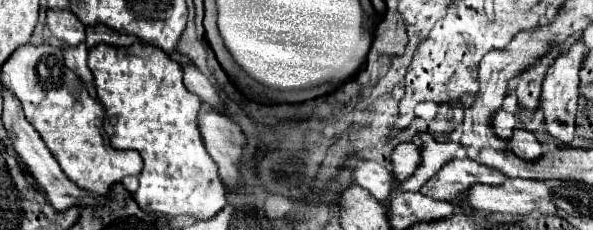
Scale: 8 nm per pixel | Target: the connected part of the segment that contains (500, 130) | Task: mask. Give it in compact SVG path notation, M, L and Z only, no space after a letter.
M498 111L494 115L494 123L492 123L492 129L494 133L500 137L500 139L510 139L510 135L514 133L514 129L518 129L518 121L512 113L506 113L506 111Z

